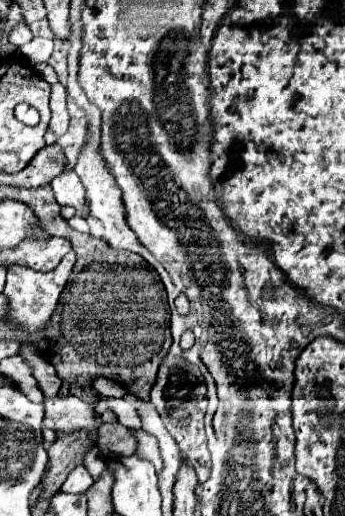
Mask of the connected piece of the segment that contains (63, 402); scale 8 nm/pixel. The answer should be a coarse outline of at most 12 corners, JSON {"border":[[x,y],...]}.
{"border":[[78,397],[44,401],[54,431],[96,427],[98,417]]}

